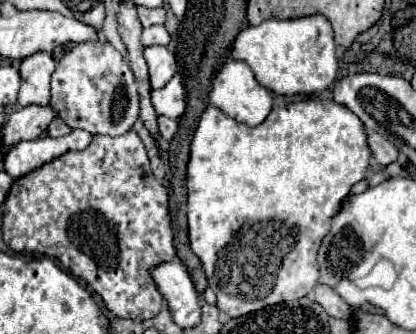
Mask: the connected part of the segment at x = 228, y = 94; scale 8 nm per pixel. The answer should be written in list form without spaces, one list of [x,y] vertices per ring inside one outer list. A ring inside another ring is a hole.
[[[227,61],[221,71],[217,73],[217,77],[213,79],[213,87],[211,87],[211,93],[209,93],[209,99],[211,103],[221,109],[225,115],[233,117],[235,121],[239,123],[245,123],[249,127],[255,127],[259,123],[265,121],[265,117],[269,115],[271,111],[271,105],[273,105],[273,99],[271,99],[271,93],[261,87],[257,81],[255,81],[255,75],[251,71],[251,67],[245,63],[245,61]]]

